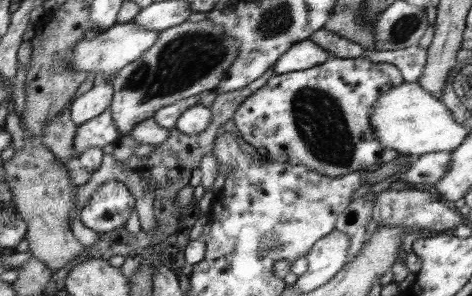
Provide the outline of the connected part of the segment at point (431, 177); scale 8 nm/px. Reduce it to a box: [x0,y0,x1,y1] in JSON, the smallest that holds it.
[398,152,450,184]

